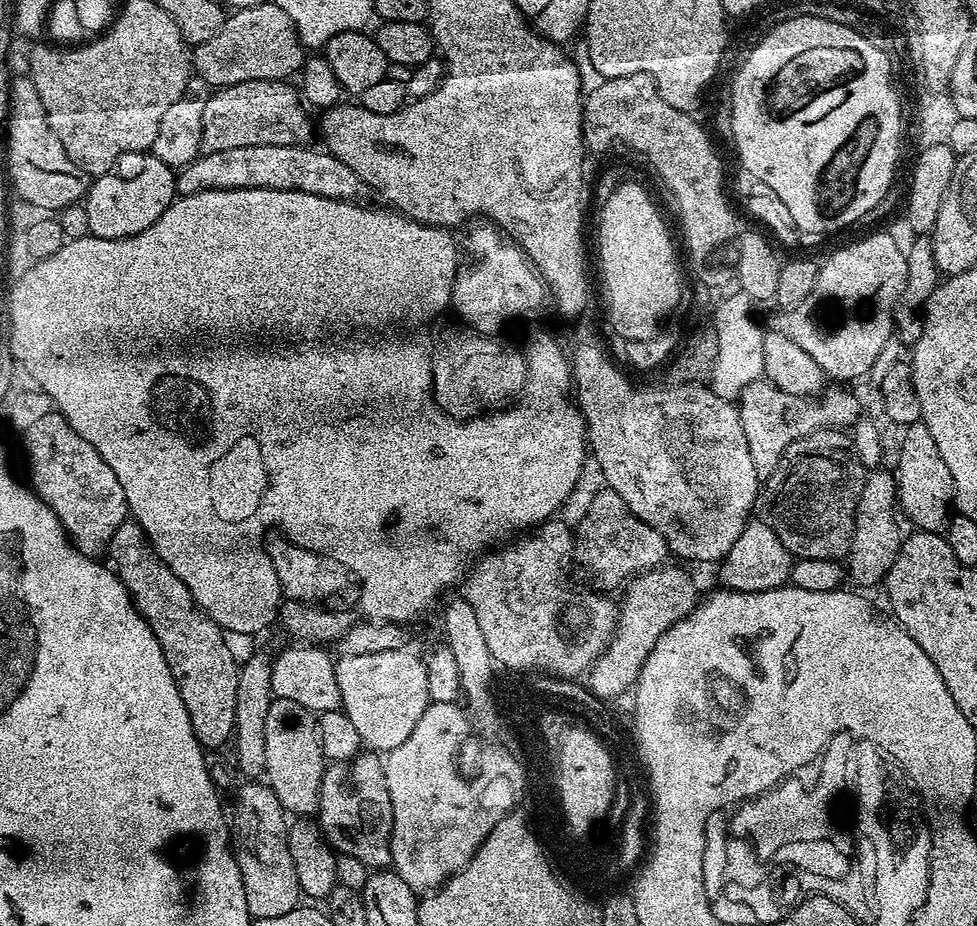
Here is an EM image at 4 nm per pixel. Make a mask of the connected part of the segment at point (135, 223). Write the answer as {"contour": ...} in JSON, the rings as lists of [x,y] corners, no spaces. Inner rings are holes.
{"contour":[[[149,159],[149,164],[141,172],[133,176],[116,176],[109,174],[97,176],[89,183],[88,195],[84,197],[82,206],[86,210],[88,231],[98,238],[130,238],[134,234],[142,234],[146,226],[154,226],[158,218],[162,218],[178,193],[176,190],[177,173],[161,160]]]}

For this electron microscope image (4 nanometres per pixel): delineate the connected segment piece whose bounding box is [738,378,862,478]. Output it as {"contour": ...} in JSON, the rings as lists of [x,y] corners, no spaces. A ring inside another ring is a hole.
{"contour":[[[767,378],[746,386],[746,390],[738,398],[738,407],[742,426],[746,430],[746,442],[750,446],[750,458],[754,458],[754,466],[762,478],[767,478],[772,473],[782,454],[798,438],[806,438],[806,434],[814,434],[819,428],[844,430],[861,419],[862,409],[857,393],[852,390],[847,392],[844,389],[847,387],[844,386],[833,388],[836,388],[833,392],[825,391],[819,397],[820,404],[815,404],[815,399],[778,390],[778,386],[771,384]]]}

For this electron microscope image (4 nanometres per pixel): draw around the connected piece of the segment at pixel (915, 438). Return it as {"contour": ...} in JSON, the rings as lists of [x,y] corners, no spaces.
{"contour":[[[923,422],[907,425],[903,429],[900,440],[902,442],[901,458],[894,469],[900,509],[903,510],[913,529],[943,533],[954,515],[956,487],[954,478],[950,478],[950,470],[946,466],[946,461],[938,450],[938,442],[934,442],[930,430]]]}

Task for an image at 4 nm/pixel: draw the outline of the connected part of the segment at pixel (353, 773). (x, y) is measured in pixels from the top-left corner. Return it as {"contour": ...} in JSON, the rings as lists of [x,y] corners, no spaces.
{"contour":[[[364,750],[350,760],[329,763],[320,787],[318,823],[325,840],[337,853],[358,858],[369,870],[387,869],[392,862],[392,803],[384,766],[377,753]]]}

